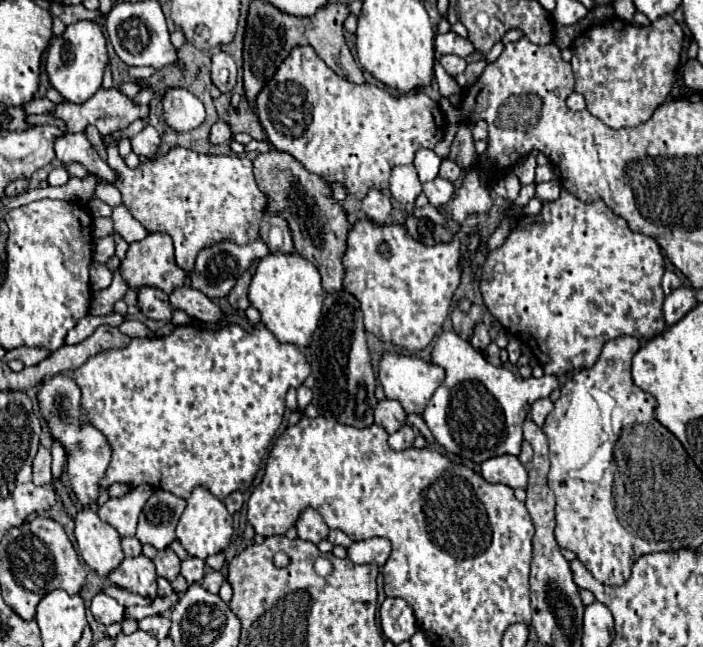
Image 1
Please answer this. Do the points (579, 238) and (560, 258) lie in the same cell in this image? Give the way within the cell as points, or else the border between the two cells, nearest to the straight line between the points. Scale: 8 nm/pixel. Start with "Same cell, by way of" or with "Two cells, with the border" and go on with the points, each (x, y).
Same cell, by way of (569, 249)

